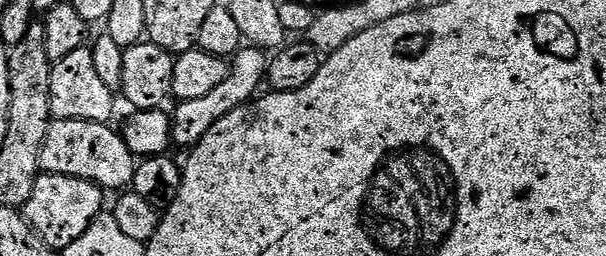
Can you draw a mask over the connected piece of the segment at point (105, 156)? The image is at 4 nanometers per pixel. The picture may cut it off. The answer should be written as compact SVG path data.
M50 119L43 146L39 150L38 169L47 176L59 174L67 178L86 180L102 190L128 189L133 183L137 164L132 152L124 144L122 133L117 130L112 132L111 129L109 124Z

